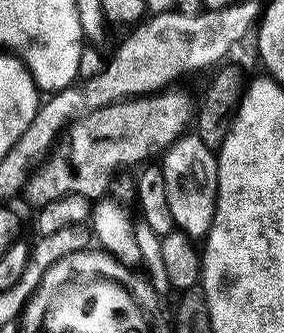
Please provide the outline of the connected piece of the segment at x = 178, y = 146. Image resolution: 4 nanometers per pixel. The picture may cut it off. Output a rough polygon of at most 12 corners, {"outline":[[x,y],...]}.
{"outline":[[198,134],[166,148],[166,194],[196,241],[215,216],[219,160]]}

